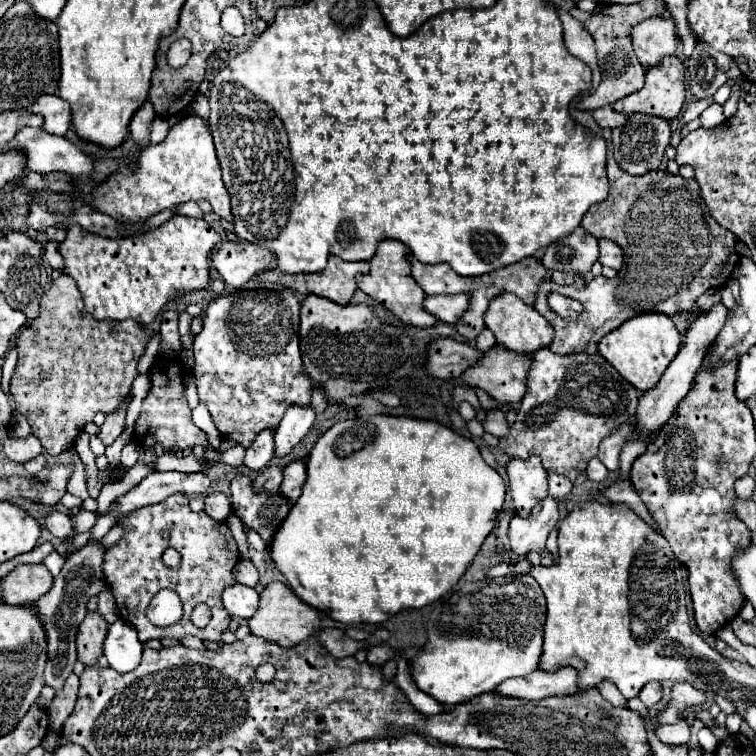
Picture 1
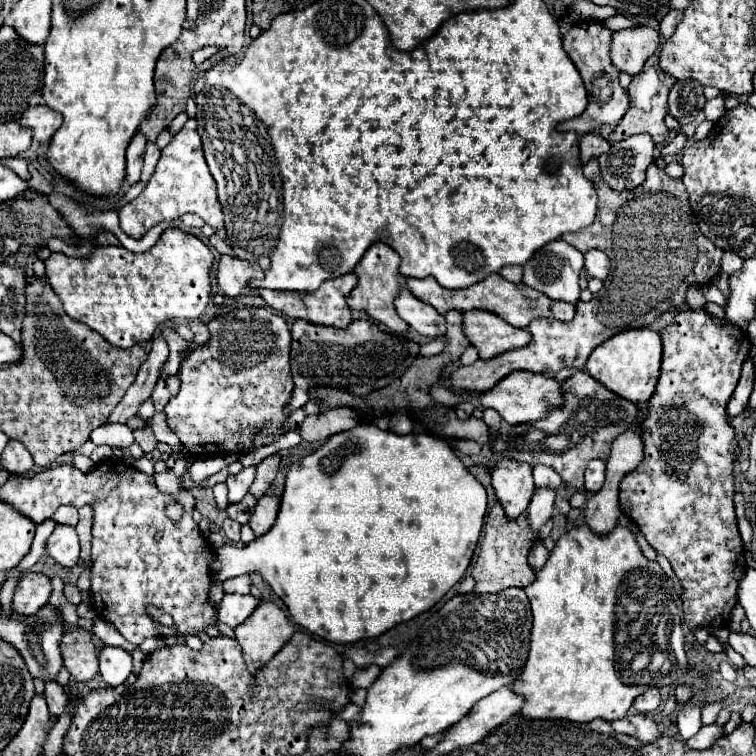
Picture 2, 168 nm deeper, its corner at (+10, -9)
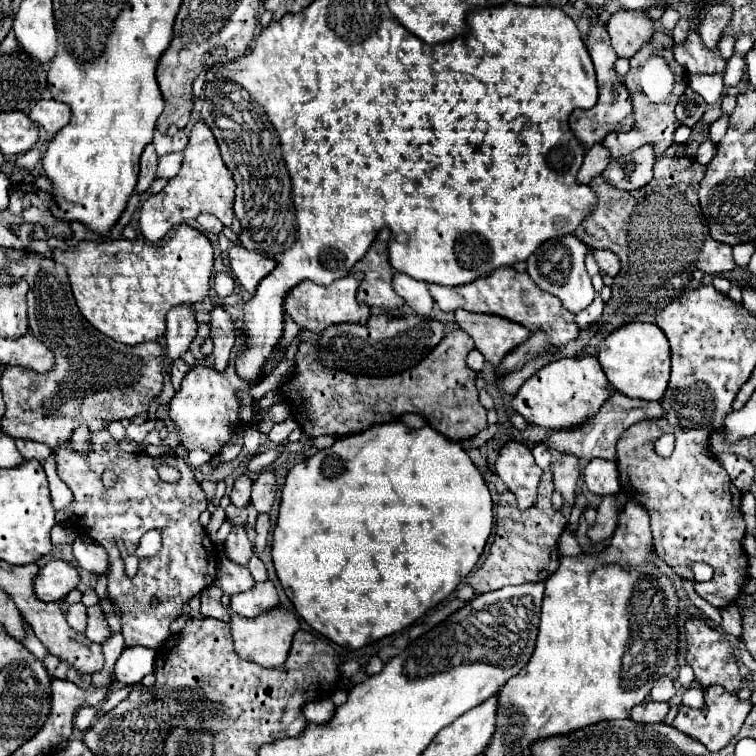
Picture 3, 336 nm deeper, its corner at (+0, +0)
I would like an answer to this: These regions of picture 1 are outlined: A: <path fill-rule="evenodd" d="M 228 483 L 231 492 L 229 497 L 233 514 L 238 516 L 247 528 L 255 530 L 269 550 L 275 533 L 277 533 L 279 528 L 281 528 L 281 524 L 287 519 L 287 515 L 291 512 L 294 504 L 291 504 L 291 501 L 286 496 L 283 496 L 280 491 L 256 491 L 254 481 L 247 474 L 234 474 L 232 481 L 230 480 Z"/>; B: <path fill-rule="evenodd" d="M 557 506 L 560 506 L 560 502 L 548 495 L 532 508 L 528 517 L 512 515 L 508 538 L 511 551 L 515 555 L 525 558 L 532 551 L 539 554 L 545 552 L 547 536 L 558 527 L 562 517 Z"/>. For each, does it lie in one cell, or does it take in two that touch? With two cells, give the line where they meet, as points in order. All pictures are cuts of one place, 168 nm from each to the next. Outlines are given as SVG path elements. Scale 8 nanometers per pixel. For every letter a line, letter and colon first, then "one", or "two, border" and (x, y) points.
A: one
B: one

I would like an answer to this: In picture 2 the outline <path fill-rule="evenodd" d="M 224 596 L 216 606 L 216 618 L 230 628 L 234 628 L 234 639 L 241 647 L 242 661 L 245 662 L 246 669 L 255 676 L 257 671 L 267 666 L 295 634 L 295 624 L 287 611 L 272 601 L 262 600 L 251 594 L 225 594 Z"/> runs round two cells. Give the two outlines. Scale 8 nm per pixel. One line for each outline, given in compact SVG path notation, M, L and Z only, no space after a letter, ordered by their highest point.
M225 594L216 606L216 618L230 628L241 625L261 604L262 598L251 594Z
M261 600L255 611L241 625L234 627L235 638L241 647L242 661L246 669L255 676L259 669L267 666L269 661L282 649L295 634L294 623L285 609L269 600Z

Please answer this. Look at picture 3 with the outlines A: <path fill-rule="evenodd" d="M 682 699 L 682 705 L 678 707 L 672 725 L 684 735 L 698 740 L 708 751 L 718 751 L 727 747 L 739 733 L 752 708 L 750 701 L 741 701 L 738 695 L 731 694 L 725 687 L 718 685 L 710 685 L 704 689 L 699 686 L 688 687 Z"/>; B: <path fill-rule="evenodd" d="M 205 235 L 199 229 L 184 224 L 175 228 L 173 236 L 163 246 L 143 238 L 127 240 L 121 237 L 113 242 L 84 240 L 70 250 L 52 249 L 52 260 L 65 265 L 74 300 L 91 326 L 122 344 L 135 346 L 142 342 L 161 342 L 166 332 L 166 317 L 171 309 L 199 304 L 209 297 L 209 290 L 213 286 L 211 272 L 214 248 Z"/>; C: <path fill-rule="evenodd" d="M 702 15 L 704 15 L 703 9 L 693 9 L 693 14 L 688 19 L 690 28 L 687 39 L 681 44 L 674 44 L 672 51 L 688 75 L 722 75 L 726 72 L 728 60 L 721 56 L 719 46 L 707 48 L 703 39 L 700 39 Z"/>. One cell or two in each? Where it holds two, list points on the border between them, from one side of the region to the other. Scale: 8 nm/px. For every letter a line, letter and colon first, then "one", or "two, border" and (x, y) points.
A: two, border (704, 688), (702, 708), (694, 709), (684, 704), (682, 705)
B: one
C: one

